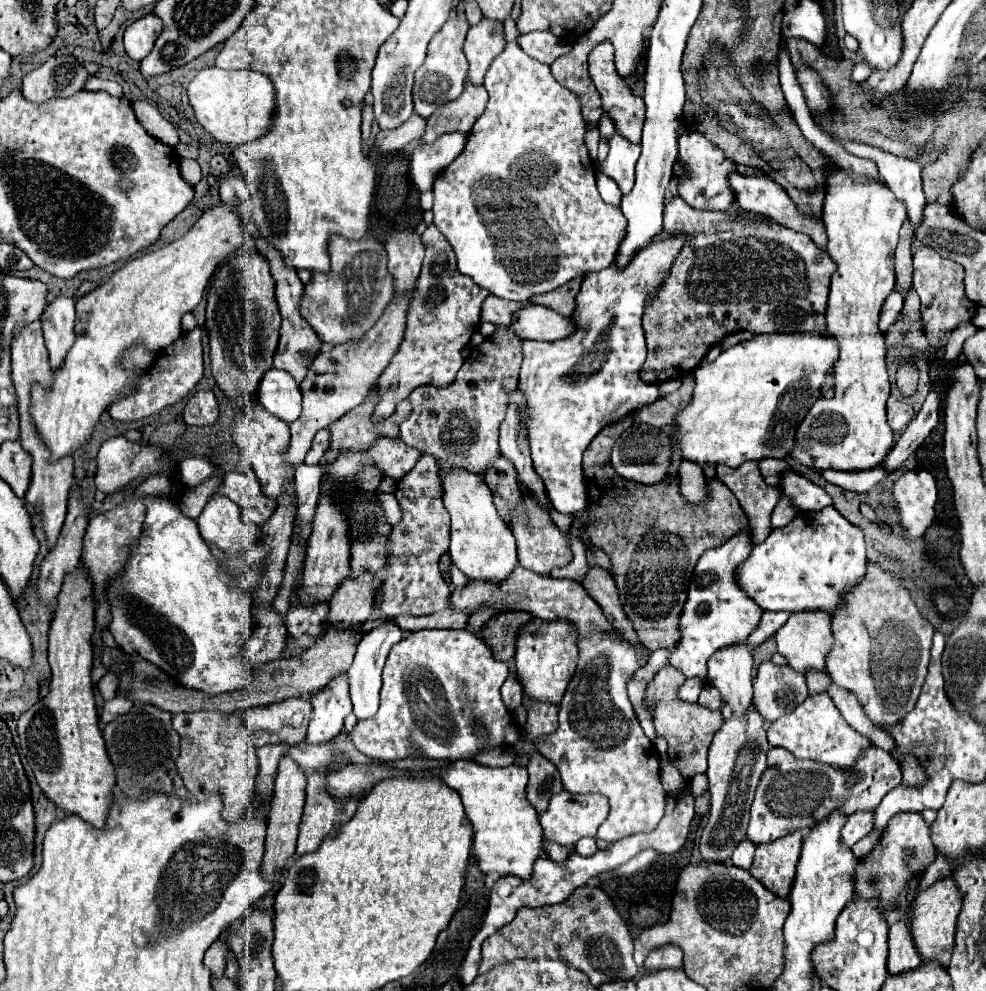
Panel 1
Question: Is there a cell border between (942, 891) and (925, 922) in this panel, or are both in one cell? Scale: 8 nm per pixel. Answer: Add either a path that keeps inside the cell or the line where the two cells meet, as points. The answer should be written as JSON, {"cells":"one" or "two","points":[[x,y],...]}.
{"cells":"one","points":[[936,919]]}

